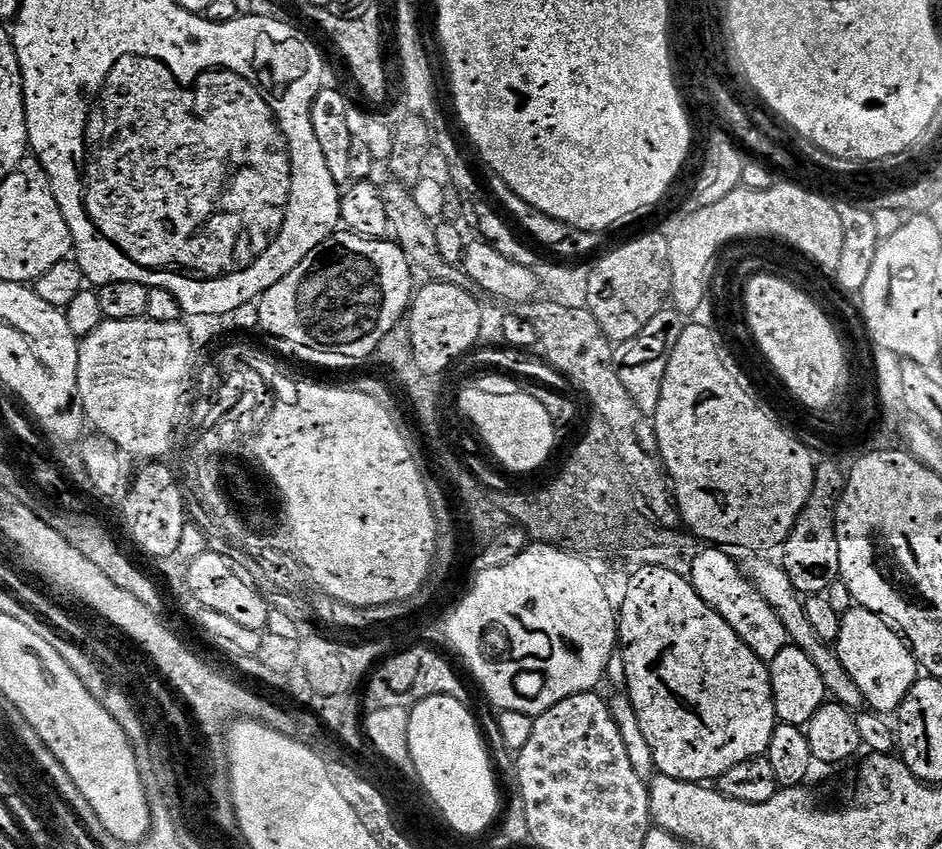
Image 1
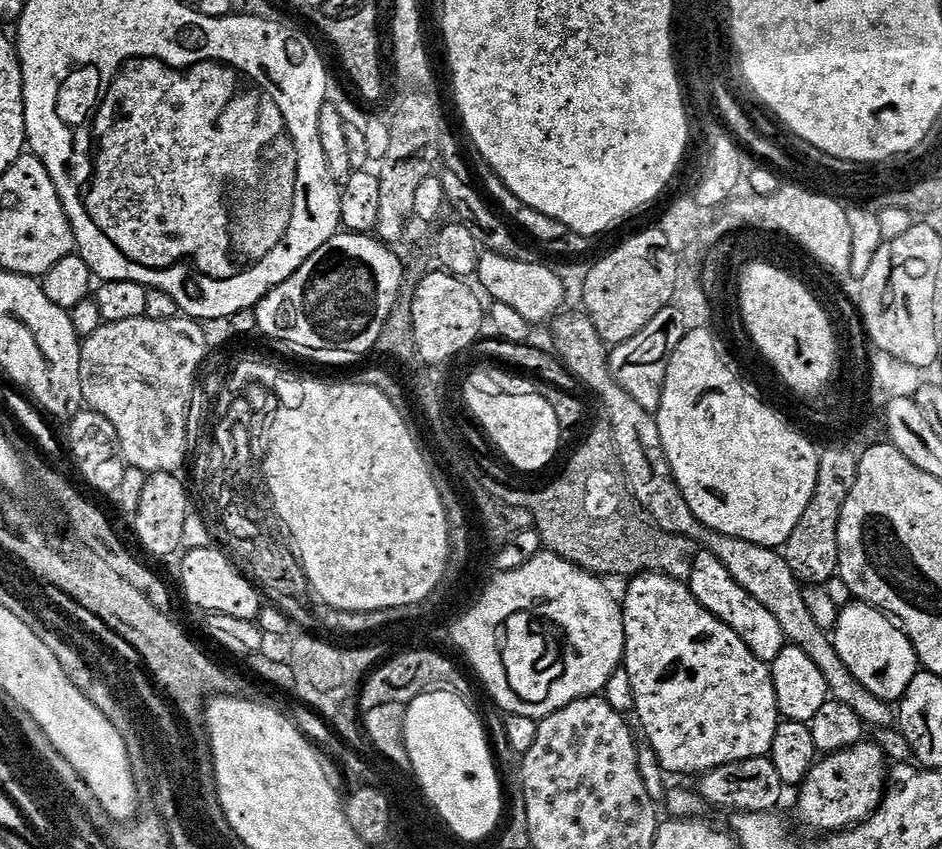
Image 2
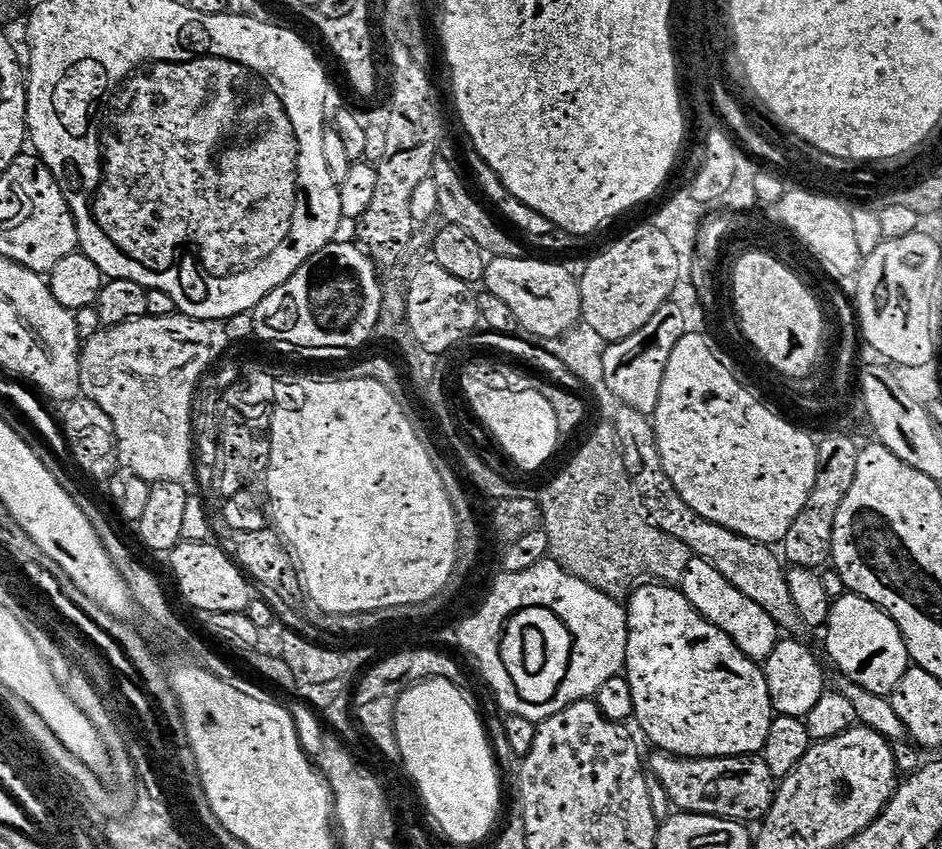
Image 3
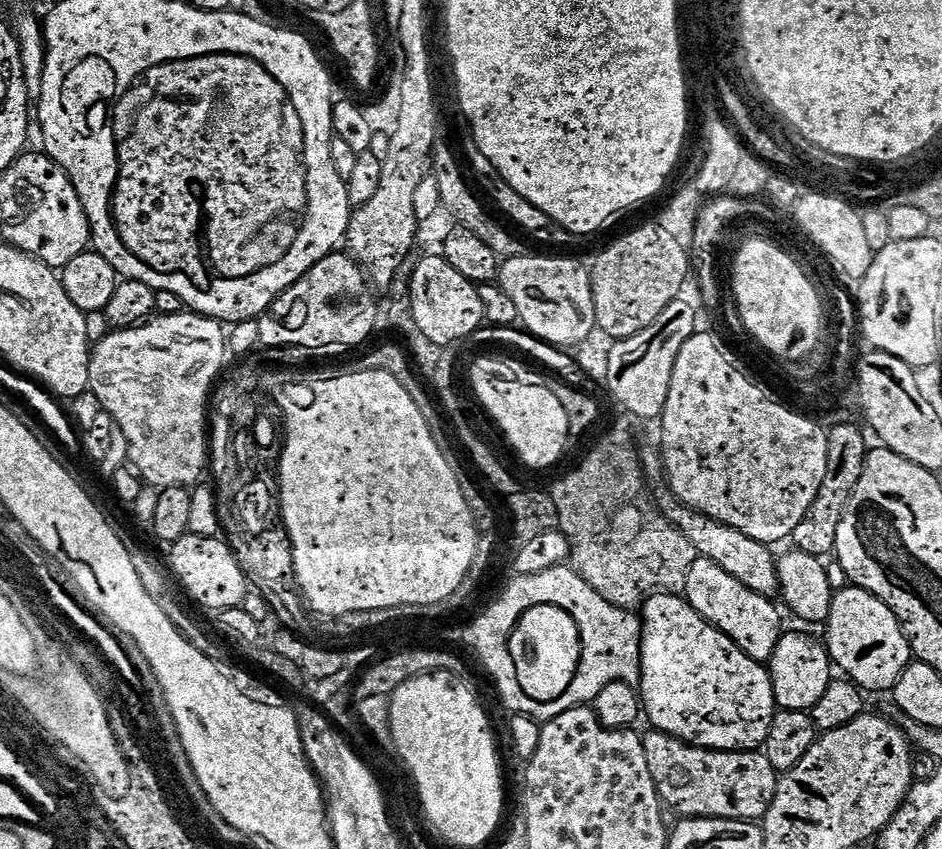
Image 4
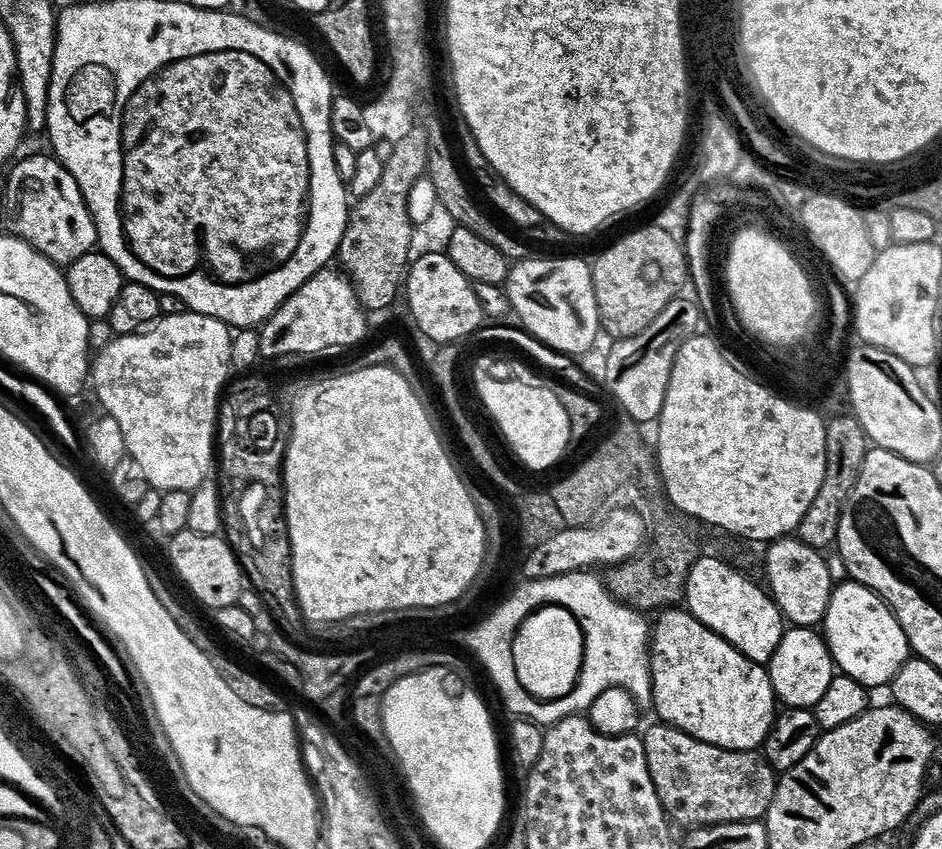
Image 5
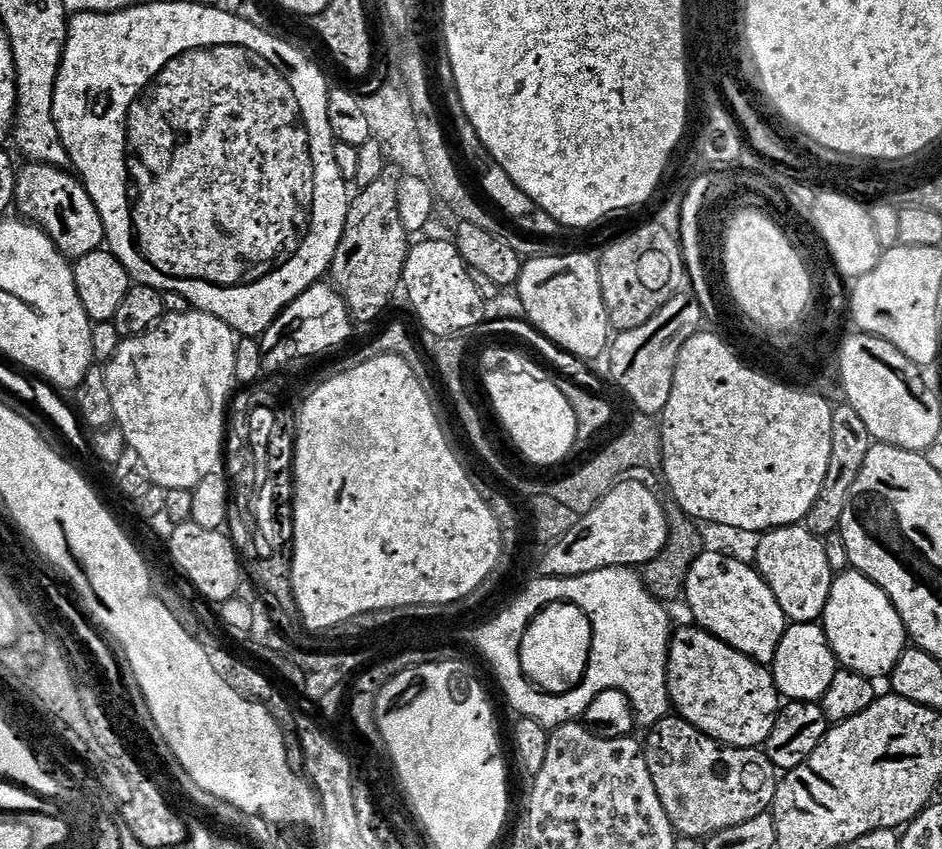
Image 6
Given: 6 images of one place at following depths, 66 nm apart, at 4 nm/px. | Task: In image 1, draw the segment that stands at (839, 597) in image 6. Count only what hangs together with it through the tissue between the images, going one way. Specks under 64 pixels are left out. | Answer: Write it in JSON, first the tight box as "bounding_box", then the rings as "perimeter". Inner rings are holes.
{"bounding_box":[834,606,918,714],"perimeter":[[[853,606],[840,621],[840,637],[834,645],[846,674],[862,690],[865,705],[881,714],[895,713],[918,678],[918,665],[903,636],[878,614]]]}

